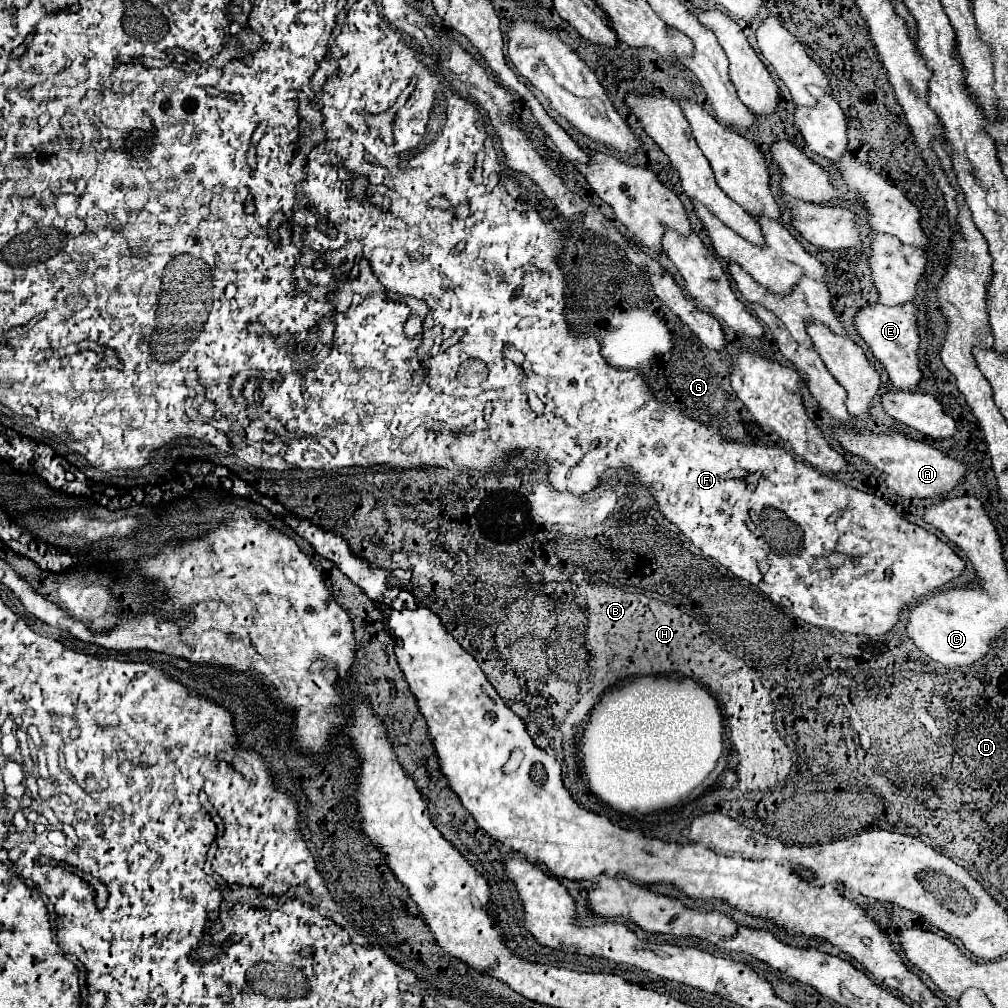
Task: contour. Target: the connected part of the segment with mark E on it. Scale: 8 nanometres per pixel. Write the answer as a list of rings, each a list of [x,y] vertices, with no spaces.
[[[878,302],[874,306],[858,310],[852,322],[856,326],[856,334],[870,346],[874,358],[884,366],[890,384],[898,390],[914,390],[922,378],[922,372],[918,368],[918,356],[916,356],[920,336],[916,330],[914,304],[900,304],[890,308]]]

